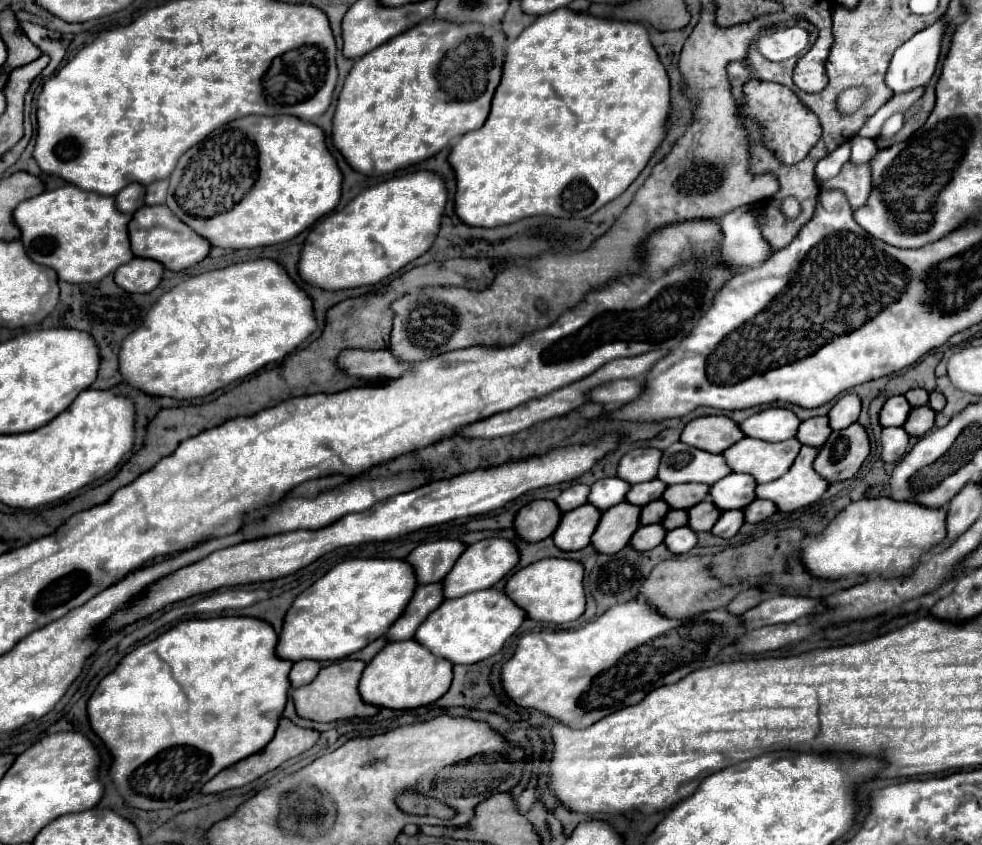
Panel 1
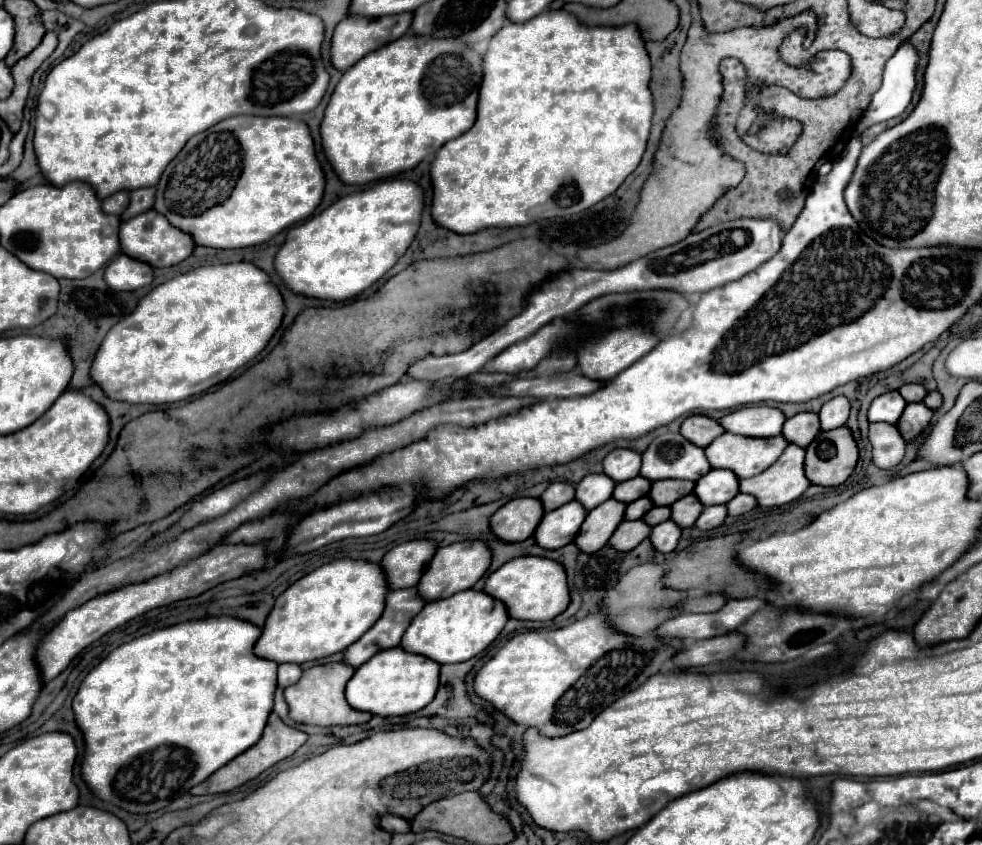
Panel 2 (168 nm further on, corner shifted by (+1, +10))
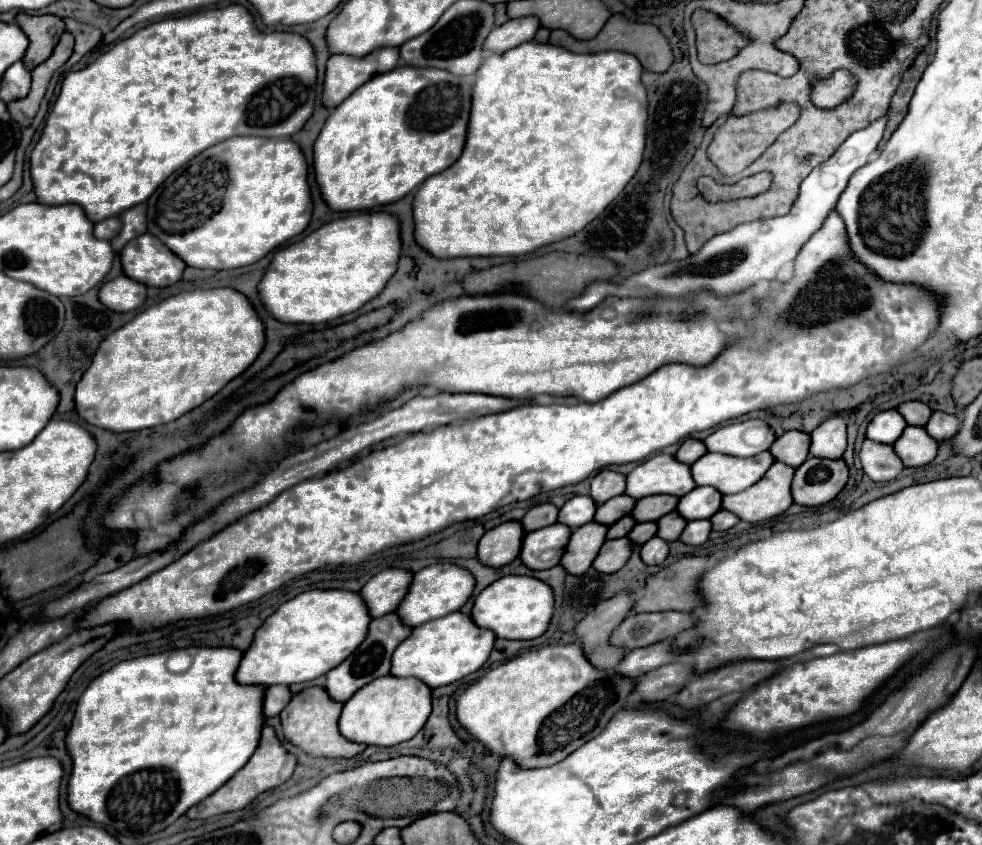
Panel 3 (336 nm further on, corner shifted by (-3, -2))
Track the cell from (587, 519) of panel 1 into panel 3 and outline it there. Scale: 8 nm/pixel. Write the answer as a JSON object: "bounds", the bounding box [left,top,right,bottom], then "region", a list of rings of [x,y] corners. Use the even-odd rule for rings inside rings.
{"bounds":[519,522,573,570],"region":[[[559,522],[535,532],[527,532],[523,538],[523,552],[519,554],[521,560],[531,570],[547,570],[557,566],[565,554],[571,532],[573,530],[567,524]]]}

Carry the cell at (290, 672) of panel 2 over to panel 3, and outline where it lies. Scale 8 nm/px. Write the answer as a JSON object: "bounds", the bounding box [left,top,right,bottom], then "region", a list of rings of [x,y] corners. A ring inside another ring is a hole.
{"bounds":[263,686,291,718],"region":[[[269,686],[265,690],[265,700],[263,700],[263,712],[267,718],[279,714],[287,702],[291,700],[291,690],[289,686]]]}

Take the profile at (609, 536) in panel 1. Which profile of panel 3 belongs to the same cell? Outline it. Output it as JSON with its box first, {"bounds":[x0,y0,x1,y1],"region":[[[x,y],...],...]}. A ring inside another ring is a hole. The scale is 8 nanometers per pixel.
{"bounds":[561,522,609,574],"region":[[[591,522],[573,530],[567,552],[561,560],[569,574],[583,574],[591,568],[591,562],[597,558],[599,548],[607,540],[607,530],[609,526],[599,522]]]}

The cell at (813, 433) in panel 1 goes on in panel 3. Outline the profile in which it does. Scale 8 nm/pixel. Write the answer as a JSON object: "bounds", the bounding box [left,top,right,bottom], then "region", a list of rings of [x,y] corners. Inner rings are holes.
{"bounds":[771,430,811,468],"region":[[[791,430],[773,442],[771,454],[775,456],[775,460],[797,468],[809,456],[809,448],[811,448],[811,436],[807,432]]]}

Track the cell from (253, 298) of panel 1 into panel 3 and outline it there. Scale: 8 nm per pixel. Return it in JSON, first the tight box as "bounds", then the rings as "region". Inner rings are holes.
{"bounds":[75,288,265,432],"region":[[[211,288],[211,290],[193,290],[193,292],[181,292],[177,296],[171,296],[147,310],[143,310],[141,314],[137,314],[131,322],[127,322],[125,326],[121,326],[119,330],[115,330],[111,336],[107,336],[107,340],[103,340],[103,344],[99,346],[99,350],[93,356],[91,366],[87,368],[87,372],[83,374],[83,378],[77,384],[75,390],[75,402],[77,402],[77,412],[93,426],[99,428],[107,428],[113,432],[131,432],[131,430],[143,430],[143,428],[151,428],[151,426],[159,426],[159,424],[167,424],[177,420],[181,414],[197,408],[199,404],[203,404],[207,398],[215,396],[225,384],[229,384],[233,378],[237,378],[241,372],[245,372],[255,358],[259,356],[259,352],[265,346],[265,324],[263,320],[257,316],[257,310],[253,308],[253,304],[249,302],[249,298],[233,288]]]}

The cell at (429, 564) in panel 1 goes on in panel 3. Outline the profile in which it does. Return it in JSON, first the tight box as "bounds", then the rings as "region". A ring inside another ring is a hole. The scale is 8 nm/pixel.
{"bounds":[359,568,413,618],"region":[[[385,568],[379,574],[375,574],[361,588],[359,594],[363,596],[369,614],[373,618],[379,618],[399,608],[399,604],[409,592],[411,582],[413,582],[413,572],[403,568]]]}

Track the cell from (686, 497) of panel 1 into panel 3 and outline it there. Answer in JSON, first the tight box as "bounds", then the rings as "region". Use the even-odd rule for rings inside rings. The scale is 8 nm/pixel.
{"bounds":[631,494,679,522],"region":[[[669,494],[647,496],[647,498],[637,500],[635,512],[631,516],[635,516],[637,522],[657,522],[667,512],[673,512],[677,504],[679,504],[677,496],[669,496]]]}

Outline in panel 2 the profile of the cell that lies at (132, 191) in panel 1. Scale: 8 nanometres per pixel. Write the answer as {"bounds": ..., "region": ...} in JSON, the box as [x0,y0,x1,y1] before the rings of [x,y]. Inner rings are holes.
{"bounds":[101,192,129,216],"region":[[[117,192],[117,194],[109,196],[109,198],[105,198],[101,204],[103,204],[103,210],[105,210],[107,214],[121,216],[121,214],[125,212],[127,204],[129,204],[129,192]]]}

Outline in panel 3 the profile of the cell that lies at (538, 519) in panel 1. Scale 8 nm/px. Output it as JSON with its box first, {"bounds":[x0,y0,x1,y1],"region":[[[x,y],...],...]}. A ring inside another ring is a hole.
{"bounds":[479,520,525,568],"region":[[[519,520],[499,524],[479,540],[479,560],[493,568],[505,566],[521,554],[523,538],[525,528]]]}

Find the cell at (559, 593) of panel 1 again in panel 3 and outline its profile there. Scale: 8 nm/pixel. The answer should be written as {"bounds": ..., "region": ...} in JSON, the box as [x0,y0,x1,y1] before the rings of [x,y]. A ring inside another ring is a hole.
{"bounds":[471,576,555,640],"region":[[[503,576],[487,586],[477,598],[471,612],[471,618],[481,628],[489,628],[497,638],[507,640],[533,640],[547,632],[555,610],[553,588],[543,580],[531,576]]]}

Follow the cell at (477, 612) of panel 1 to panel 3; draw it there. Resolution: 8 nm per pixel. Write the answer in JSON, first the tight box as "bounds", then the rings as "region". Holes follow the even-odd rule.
{"bounds":[391,612,497,688],"region":[[[453,612],[413,628],[411,636],[403,644],[399,644],[399,648],[393,654],[391,674],[403,678],[415,676],[427,682],[431,688],[447,686],[477,672],[487,662],[495,646],[495,640],[497,640],[495,632],[477,626],[473,618],[463,612]]]}

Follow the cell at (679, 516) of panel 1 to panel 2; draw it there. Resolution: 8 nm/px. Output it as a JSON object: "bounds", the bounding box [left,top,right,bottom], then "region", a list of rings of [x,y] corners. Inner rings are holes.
{"bounds":[643,506,671,526],"region":[[[653,506],[651,512],[647,512],[647,516],[643,516],[643,520],[649,524],[649,526],[655,526],[655,524],[661,524],[665,520],[671,518],[671,510],[667,506]]]}

